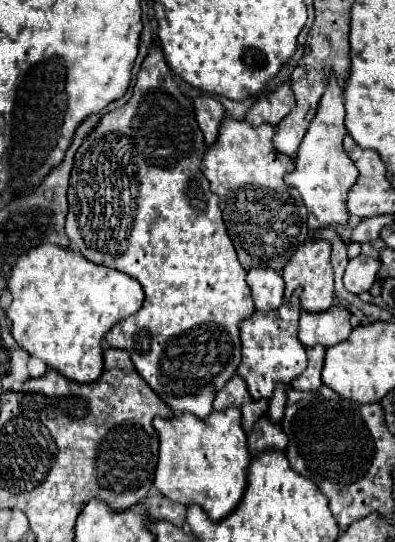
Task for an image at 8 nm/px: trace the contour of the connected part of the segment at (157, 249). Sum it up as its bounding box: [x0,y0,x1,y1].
[65,43,255,419]

